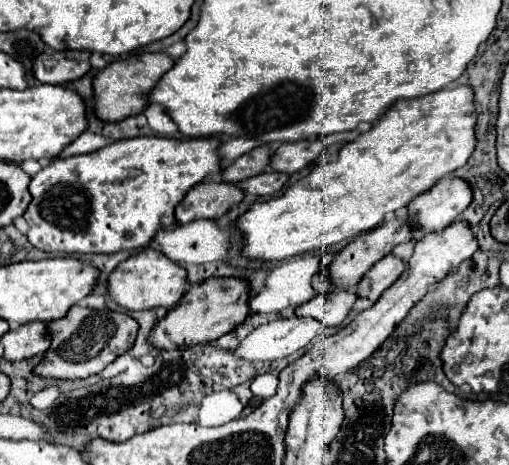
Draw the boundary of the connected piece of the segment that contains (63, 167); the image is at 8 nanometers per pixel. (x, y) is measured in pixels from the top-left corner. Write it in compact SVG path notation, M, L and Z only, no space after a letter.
M138 136L138 138L128 138L128 140L118 140L112 142L100 150L94 150L90 154L80 154L80 156L70 156L70 158L54 158L46 168L42 168L36 176L30 180L30 194L32 202L24 212L24 220L28 222L28 242L44 252L100 252L100 254L112 254L118 250L138 250L148 246L150 236L158 232L158 228L166 228L174 224L174 206L184 198L184 194L200 184L210 172L220 172L220 158L216 154L216 148L220 142L216 138L194 138L194 140L176 140L176 138L162 138L162 136Z

